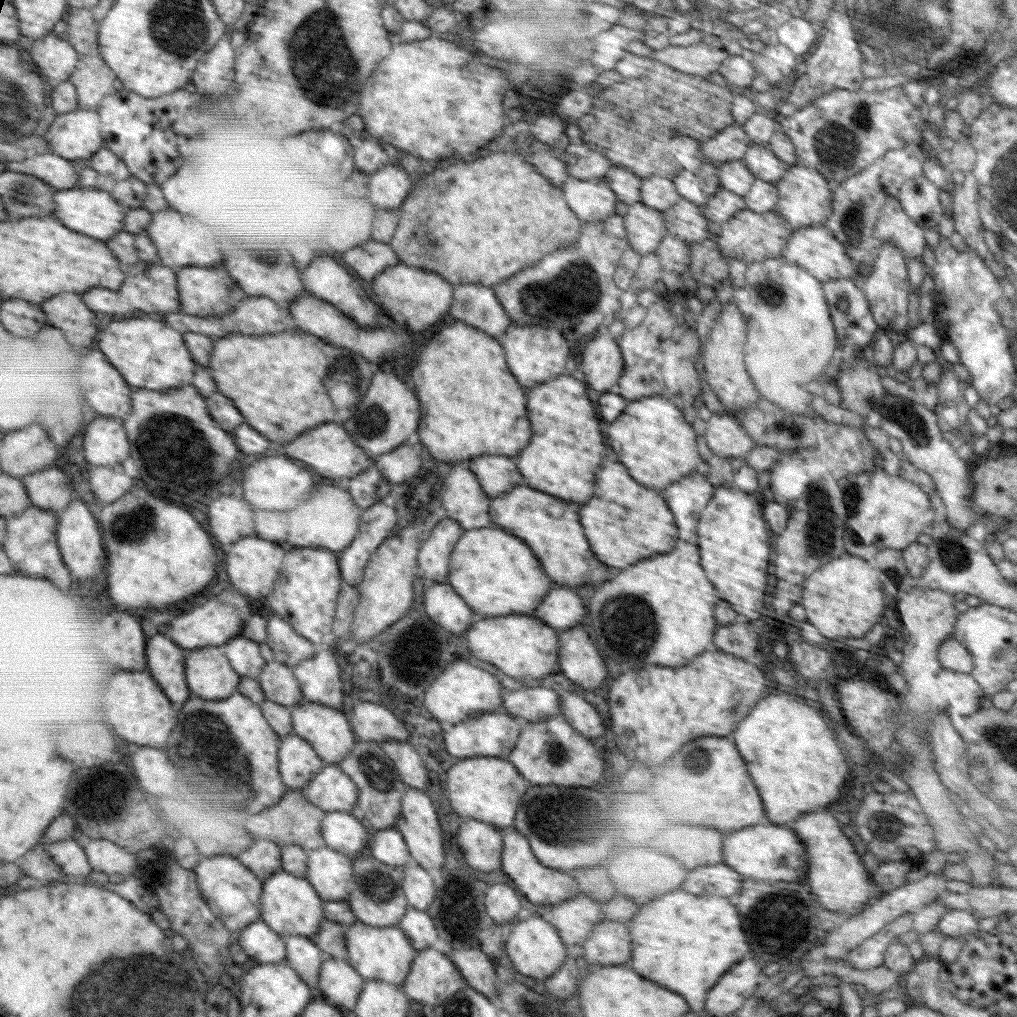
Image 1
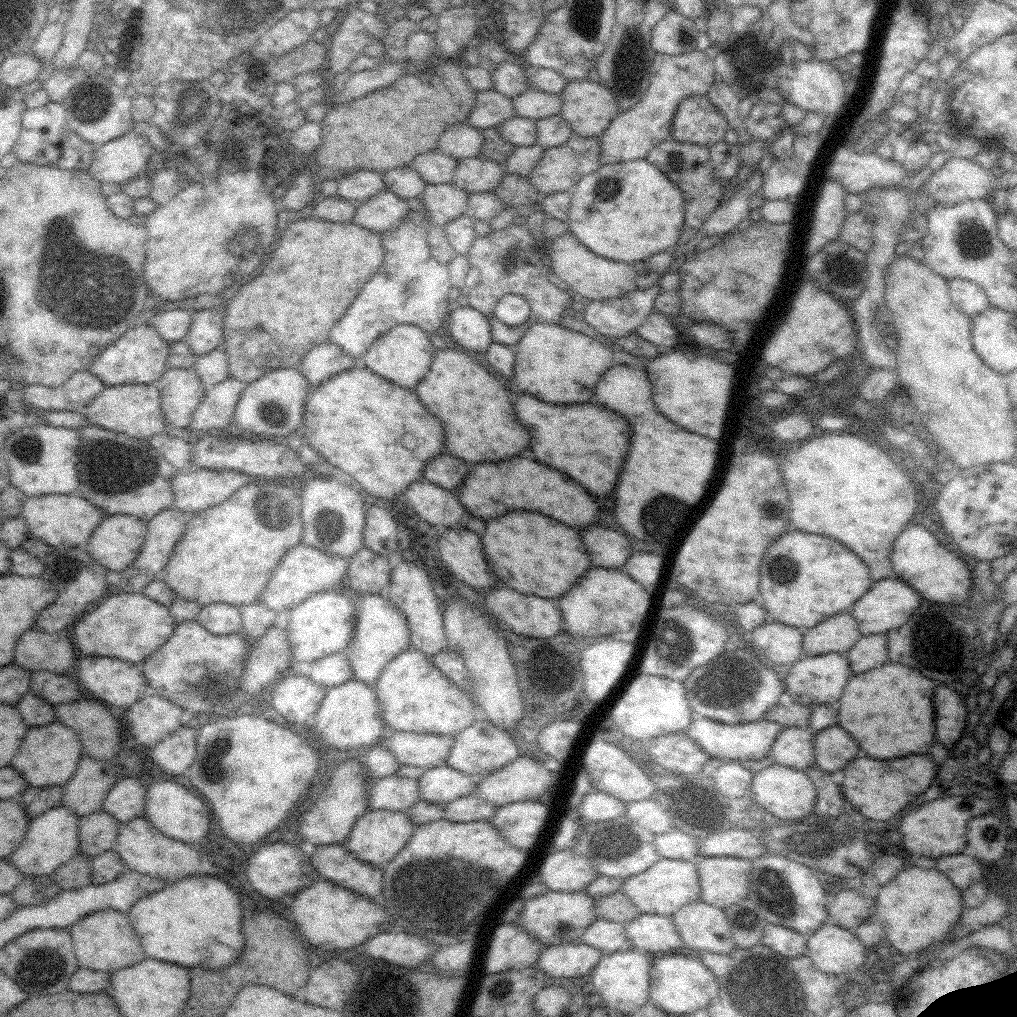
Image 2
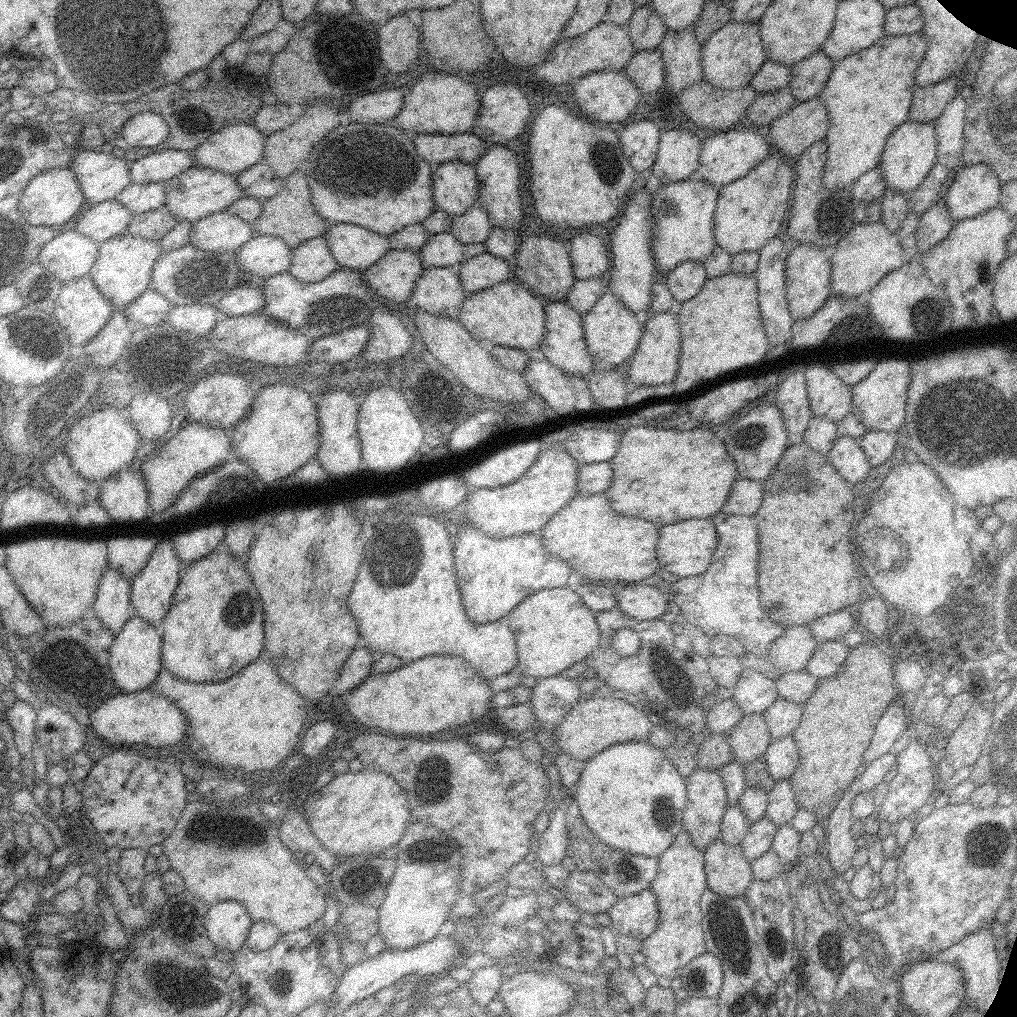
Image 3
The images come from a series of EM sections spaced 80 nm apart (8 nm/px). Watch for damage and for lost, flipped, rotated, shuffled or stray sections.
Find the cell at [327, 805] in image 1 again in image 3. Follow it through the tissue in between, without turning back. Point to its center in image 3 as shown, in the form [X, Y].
[312, 260]

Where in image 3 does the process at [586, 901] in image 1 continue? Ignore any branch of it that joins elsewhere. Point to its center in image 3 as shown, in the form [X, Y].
[124, 497]

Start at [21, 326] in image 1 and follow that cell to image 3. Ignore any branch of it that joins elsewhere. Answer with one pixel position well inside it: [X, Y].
[808, 79]

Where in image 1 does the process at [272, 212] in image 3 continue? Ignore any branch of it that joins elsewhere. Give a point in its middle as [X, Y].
[294, 821]

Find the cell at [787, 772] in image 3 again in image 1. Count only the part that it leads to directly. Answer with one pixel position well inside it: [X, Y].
[684, 154]

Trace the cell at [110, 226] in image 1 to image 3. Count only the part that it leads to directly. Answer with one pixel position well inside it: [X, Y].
[909, 155]

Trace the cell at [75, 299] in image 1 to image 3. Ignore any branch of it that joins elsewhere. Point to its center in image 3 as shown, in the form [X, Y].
[803, 124]

